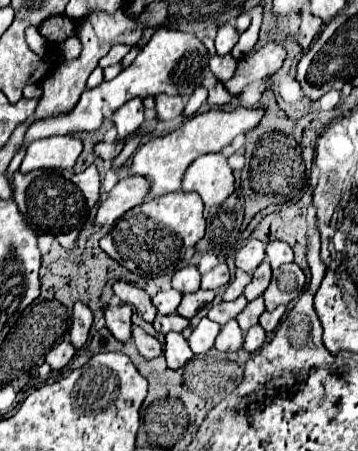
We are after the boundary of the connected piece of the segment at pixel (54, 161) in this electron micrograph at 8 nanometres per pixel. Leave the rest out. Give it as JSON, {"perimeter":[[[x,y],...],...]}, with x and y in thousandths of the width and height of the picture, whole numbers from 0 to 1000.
{"perimeter":[[[204,297],[98,310],[75,324],[75,341],[64,350],[59,381],[81,381],[81,377],[103,377],[103,373],[198,377],[204,364],[215,359],[226,333],[232,333],[232,319]]]}

